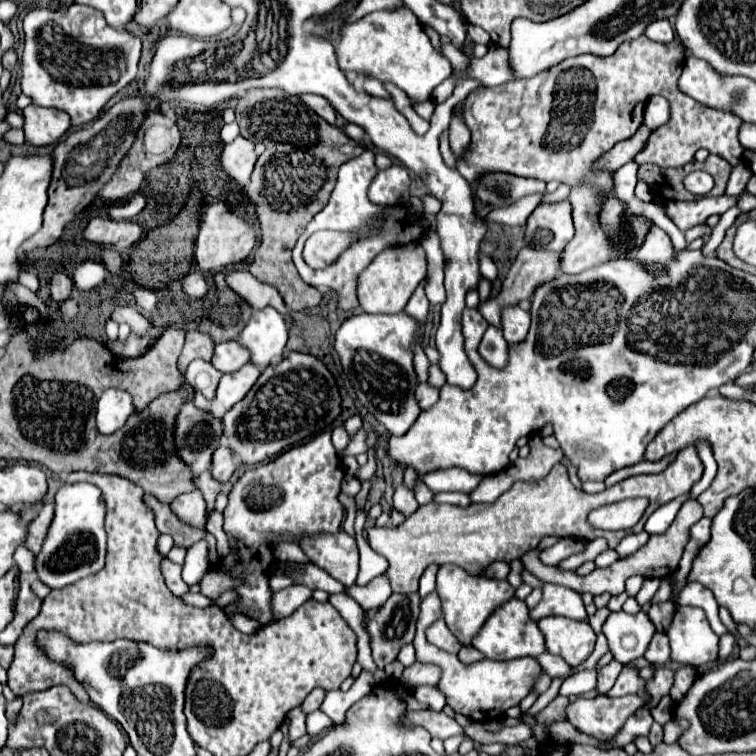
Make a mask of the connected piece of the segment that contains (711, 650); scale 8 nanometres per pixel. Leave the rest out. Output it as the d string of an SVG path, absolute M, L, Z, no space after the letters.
M676 608L666 636L670 640L672 660L678 664L700 666L718 656L718 634L710 628L700 608Z

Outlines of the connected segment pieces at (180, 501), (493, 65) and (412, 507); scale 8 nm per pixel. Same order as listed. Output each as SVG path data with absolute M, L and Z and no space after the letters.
M200 490L196 492L188 492L188 494L180 494L178 498L174 498L174 502L170 504L172 512L178 516L180 522L192 526L192 528L206 528L206 502Z
M490 46L490 52L484 58L472 56L470 76L478 78L484 86L500 86L514 80L514 68L508 52L500 46Z
M398 486L393 495L393 507L405 517L412 516L416 512L416 508L418 508L418 502L414 498L414 492L410 492L404 486Z

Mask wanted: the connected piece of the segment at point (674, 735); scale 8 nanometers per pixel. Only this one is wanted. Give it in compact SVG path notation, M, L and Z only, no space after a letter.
M668 722L664 726L664 744L674 744L684 728L686 728L686 722Z

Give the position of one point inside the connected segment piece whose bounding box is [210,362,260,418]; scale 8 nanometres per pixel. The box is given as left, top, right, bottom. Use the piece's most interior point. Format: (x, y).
(232, 387)

